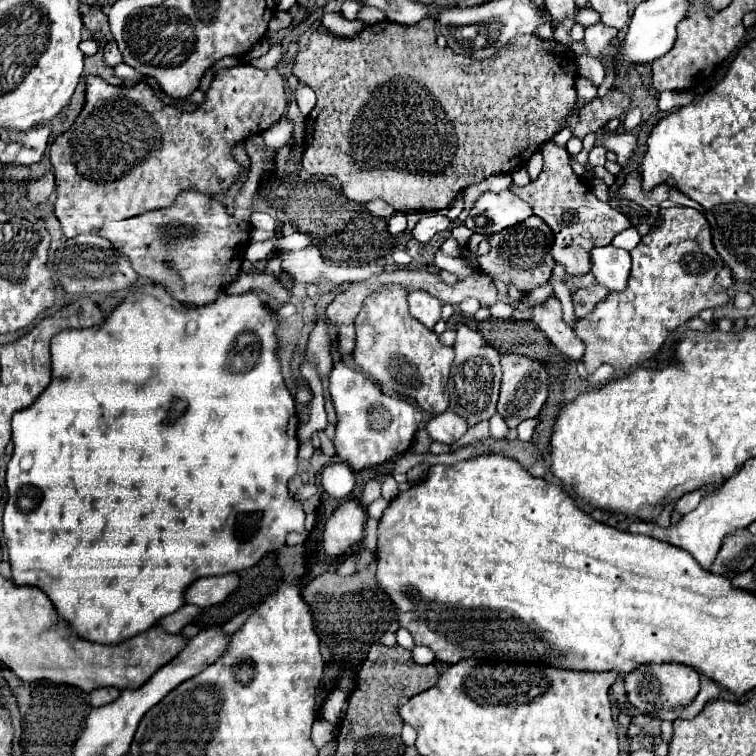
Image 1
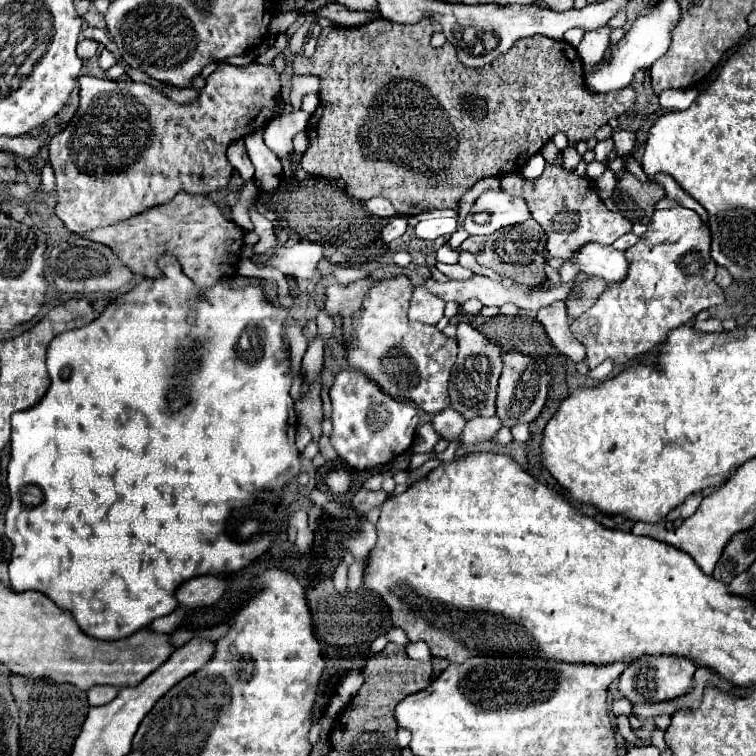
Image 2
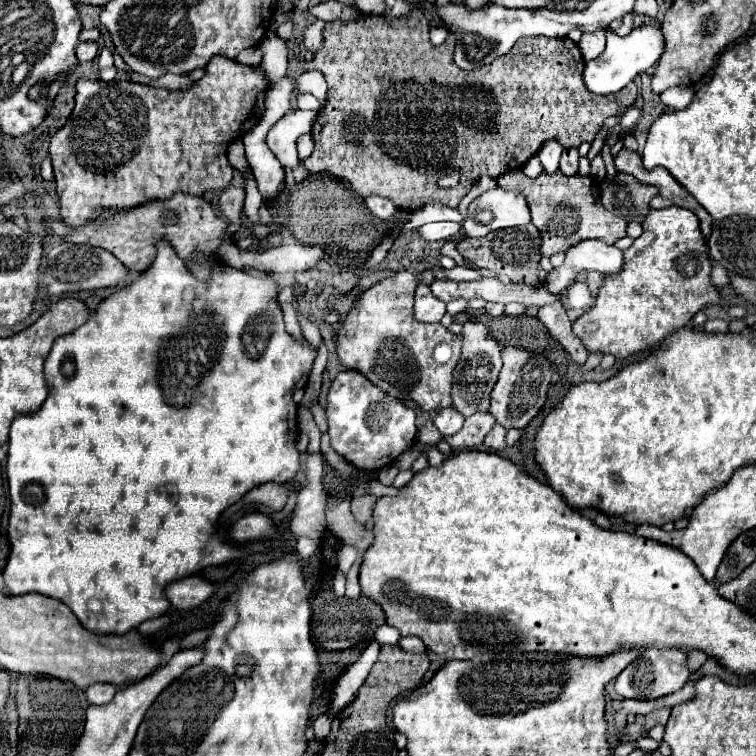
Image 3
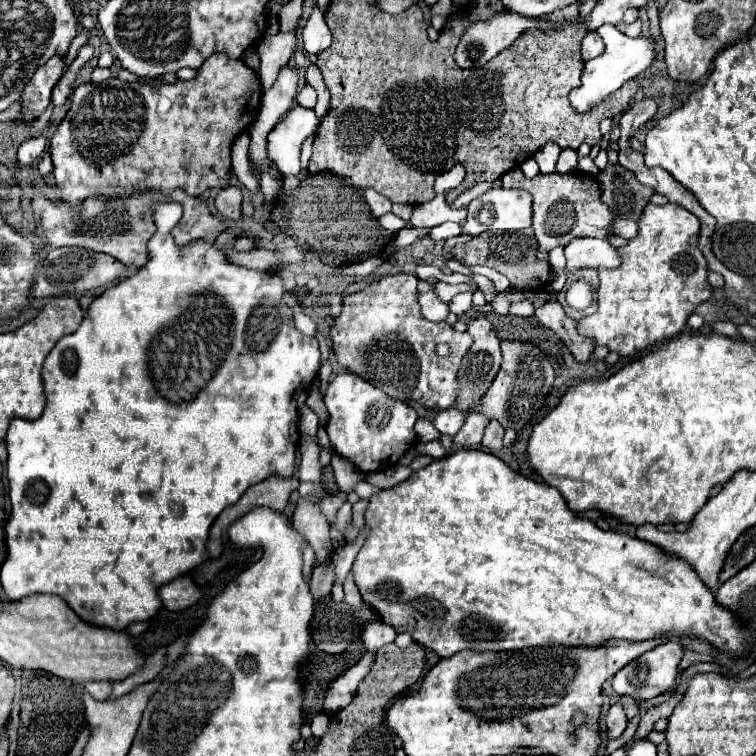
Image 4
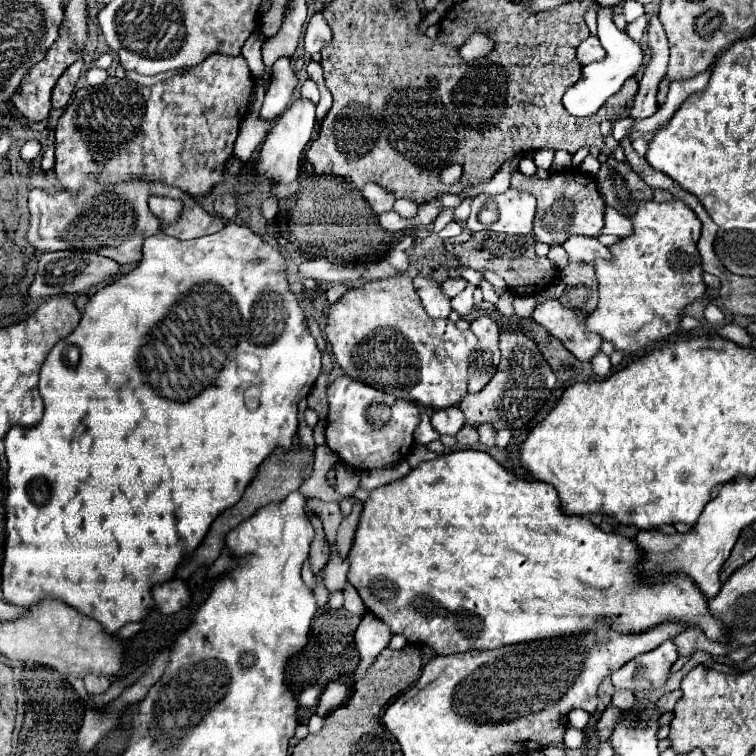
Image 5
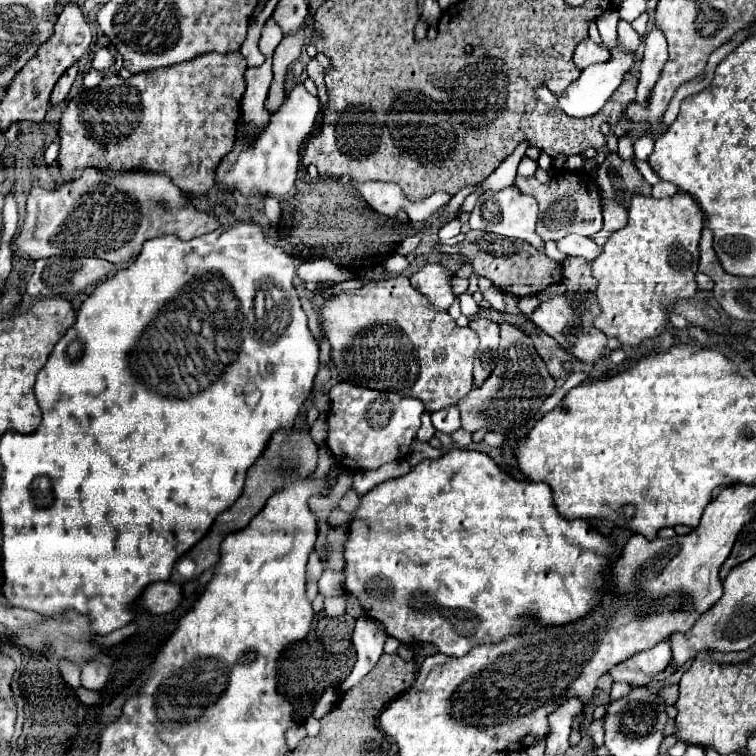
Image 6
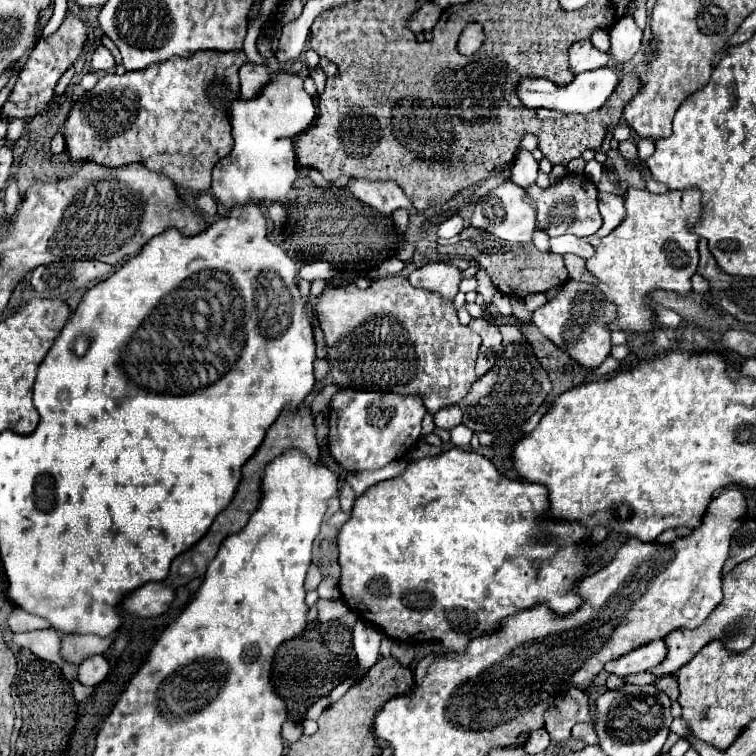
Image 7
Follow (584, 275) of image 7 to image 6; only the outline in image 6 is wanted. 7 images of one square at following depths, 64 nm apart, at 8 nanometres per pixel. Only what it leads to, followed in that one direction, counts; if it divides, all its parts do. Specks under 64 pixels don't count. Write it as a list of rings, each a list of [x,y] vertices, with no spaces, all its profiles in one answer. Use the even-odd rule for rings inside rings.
[[[568,256],[562,266],[564,266],[564,280],[562,280],[562,282],[564,282],[566,286],[587,286],[587,288],[596,288],[596,280],[592,278],[592,274],[590,274],[590,264],[588,264],[586,260]]]

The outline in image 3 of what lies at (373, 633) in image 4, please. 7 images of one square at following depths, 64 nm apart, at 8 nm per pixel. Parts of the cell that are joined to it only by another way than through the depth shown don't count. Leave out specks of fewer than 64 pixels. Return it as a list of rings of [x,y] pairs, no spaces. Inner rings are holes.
[[[382,624],[374,632],[374,642],[378,642],[378,644],[396,644],[398,638],[400,638],[400,632],[388,624]]]

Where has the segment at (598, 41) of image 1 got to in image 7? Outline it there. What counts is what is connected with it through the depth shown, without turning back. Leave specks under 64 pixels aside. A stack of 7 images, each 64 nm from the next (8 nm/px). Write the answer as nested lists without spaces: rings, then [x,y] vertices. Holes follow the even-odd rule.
[[[580,40],[580,42],[572,44],[572,48],[570,48],[570,70],[574,74],[586,72],[586,70],[596,70],[600,66],[606,66],[608,62],[610,62],[610,54],[594,48],[594,44],[590,40]]]

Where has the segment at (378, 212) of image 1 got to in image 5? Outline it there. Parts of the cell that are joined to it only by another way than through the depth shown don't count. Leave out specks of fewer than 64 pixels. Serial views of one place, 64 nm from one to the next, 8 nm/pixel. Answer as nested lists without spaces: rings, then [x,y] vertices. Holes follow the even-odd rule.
[[[368,182],[362,186],[362,196],[368,200],[368,204],[372,206],[372,210],[376,214],[390,212],[394,208],[394,202],[396,202],[396,196],[392,196],[392,192],[388,192],[386,188],[380,188],[374,182]]]

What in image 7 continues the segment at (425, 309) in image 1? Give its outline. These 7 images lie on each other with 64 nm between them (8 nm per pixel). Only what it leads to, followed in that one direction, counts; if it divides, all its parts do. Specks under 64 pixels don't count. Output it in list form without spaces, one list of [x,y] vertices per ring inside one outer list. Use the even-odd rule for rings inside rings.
[[[436,262],[436,264],[426,264],[414,270],[408,276],[408,280],[412,286],[440,292],[444,298],[454,300],[454,296],[458,294],[460,280],[462,280],[462,270],[446,262]]]

